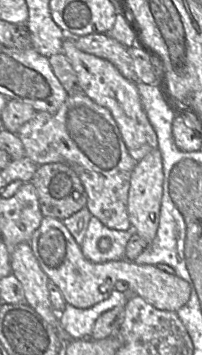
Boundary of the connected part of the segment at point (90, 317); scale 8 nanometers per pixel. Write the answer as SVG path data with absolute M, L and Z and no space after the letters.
M113 290L110 296L96 305L80 309L66 303L64 310L59 314L59 323L62 329L73 339L92 339L93 325L97 318L104 312L114 307L127 303L128 296L125 292Z

